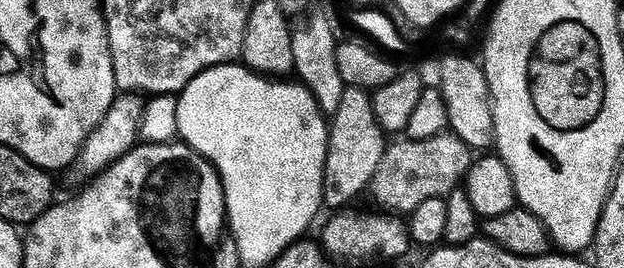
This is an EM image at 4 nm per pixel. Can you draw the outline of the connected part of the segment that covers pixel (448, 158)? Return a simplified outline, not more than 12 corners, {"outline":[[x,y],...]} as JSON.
{"outline":[[453,131],[387,144],[369,196],[409,215],[465,182],[475,150]]}

